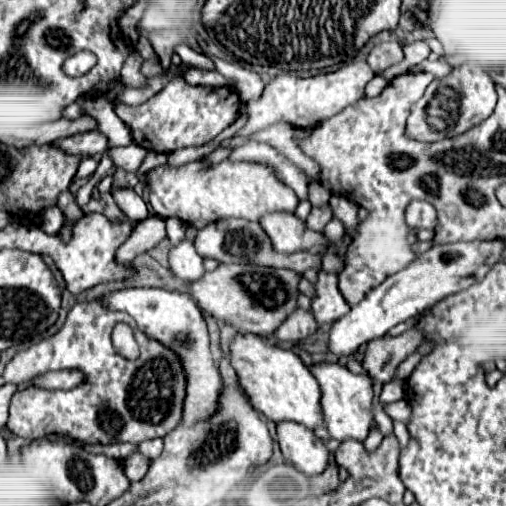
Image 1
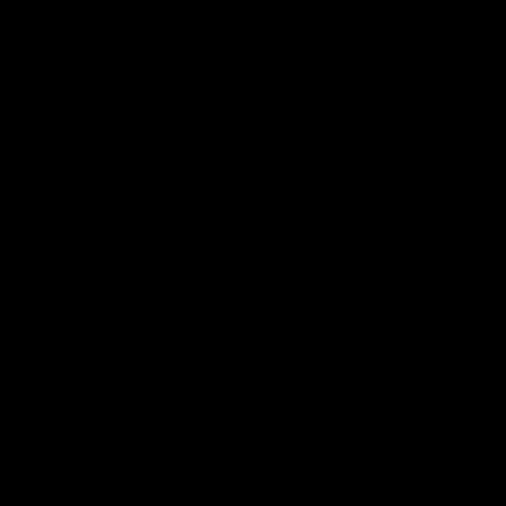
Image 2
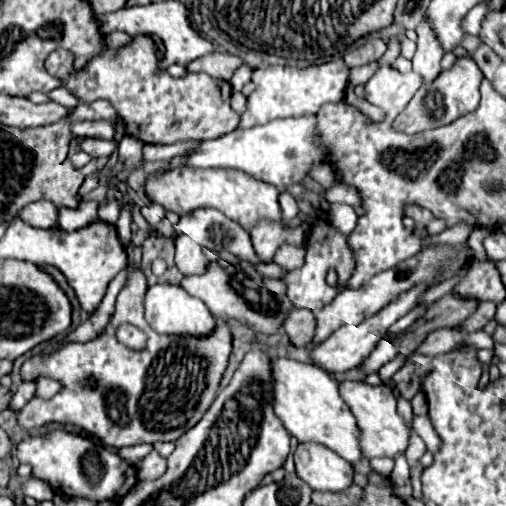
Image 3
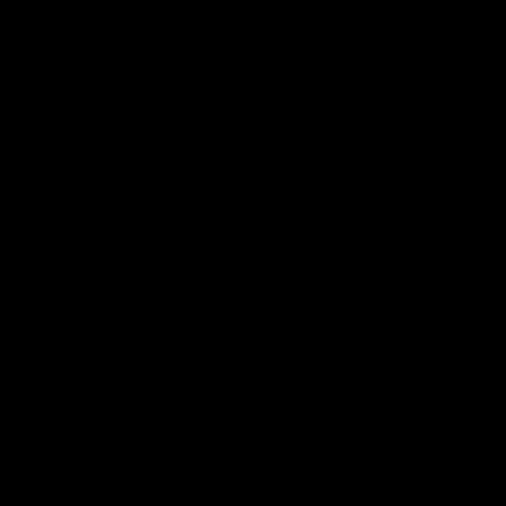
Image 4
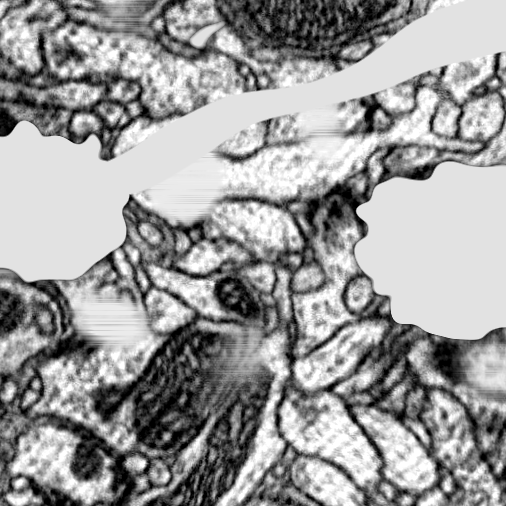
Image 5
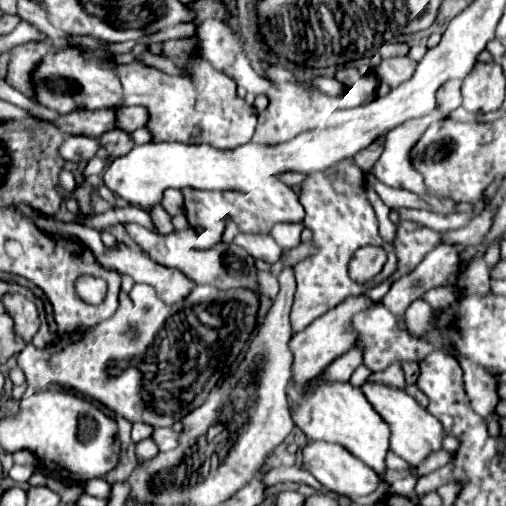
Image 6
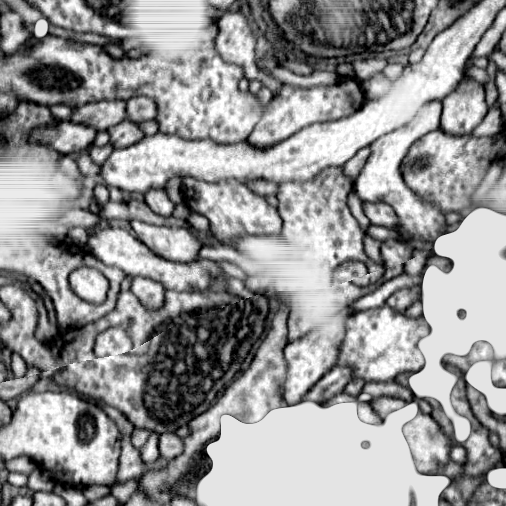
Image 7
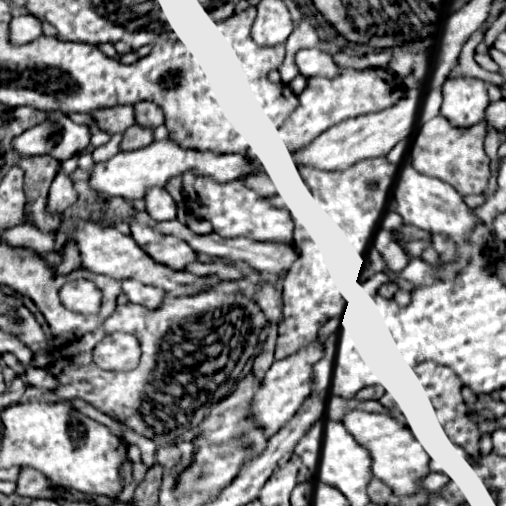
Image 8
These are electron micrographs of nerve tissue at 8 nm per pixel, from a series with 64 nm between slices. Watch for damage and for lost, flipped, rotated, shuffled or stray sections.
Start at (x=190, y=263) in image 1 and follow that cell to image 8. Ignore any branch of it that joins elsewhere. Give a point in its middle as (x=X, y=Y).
(x=160, y=207)

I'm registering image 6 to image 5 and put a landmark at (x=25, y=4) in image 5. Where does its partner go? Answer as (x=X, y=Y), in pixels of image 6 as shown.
(x=26, y=39)

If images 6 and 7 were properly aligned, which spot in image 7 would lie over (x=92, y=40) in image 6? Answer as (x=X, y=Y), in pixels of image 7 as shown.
(x=93, y=34)

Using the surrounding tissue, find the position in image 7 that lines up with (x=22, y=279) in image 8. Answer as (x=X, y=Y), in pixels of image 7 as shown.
(x=30, y=267)

